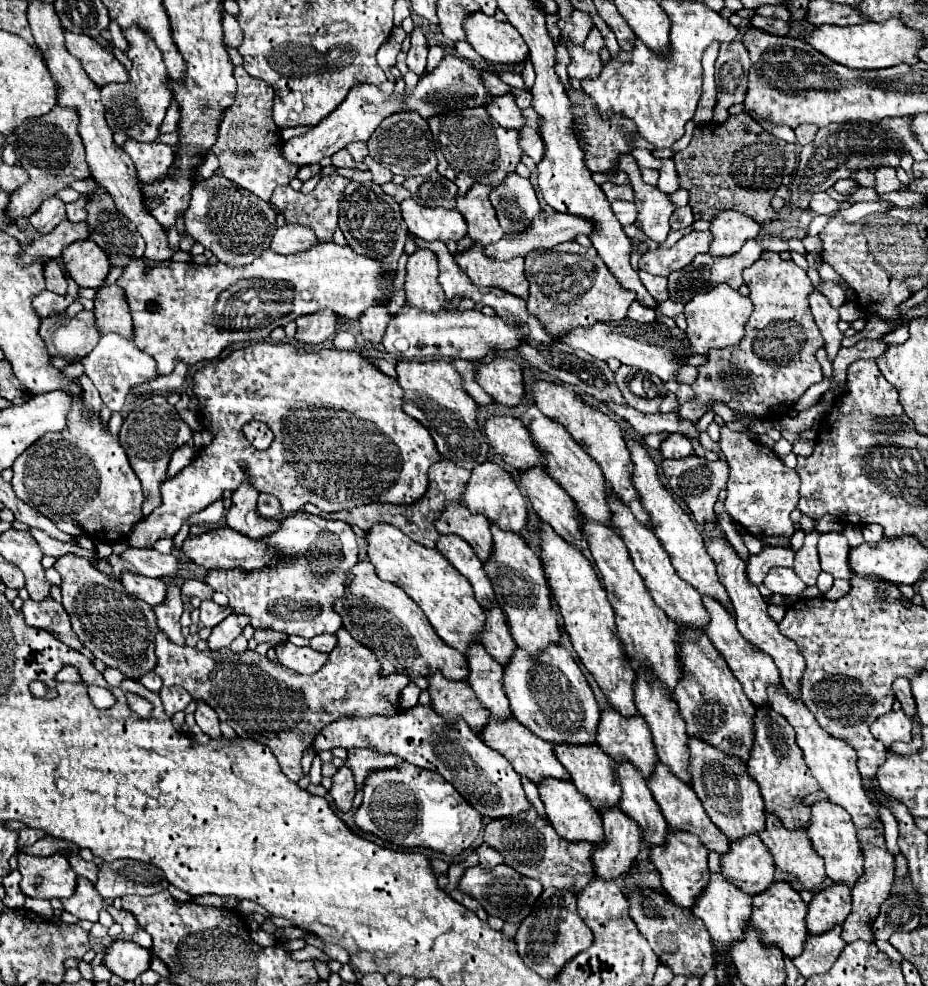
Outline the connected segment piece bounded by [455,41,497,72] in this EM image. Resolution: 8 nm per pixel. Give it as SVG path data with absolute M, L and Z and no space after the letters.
M467 41L456 42L455 44L456 54L464 58L463 60L467 60L470 63L477 65L476 67L484 70L484 71L496 71L497 67L486 61L483 57L478 55L472 46Z

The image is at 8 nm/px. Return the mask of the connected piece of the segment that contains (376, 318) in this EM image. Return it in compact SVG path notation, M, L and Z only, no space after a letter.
M366 310L360 316L360 328L362 328L362 336L366 342L374 344L374 348L378 352L384 352L382 348L382 336L386 332L386 326L390 322L390 316L386 310Z

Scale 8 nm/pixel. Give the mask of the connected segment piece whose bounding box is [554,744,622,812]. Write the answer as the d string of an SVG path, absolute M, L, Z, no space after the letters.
M598 744L594 746L554 746L554 752L562 766L572 774L572 782L578 788L580 794L584 794L596 810L606 810L612 806L618 806L622 790L616 776L616 762L602 752Z

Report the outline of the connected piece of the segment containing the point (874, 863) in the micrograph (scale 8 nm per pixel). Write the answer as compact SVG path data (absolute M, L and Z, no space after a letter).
M860 830L858 840L864 852L864 874L858 878L858 882L852 888L852 912L842 924L842 938L844 942L854 942L854 940L870 940L874 942L874 932L872 932L872 922L878 916L880 904L890 896L892 880L894 880L894 856L886 850L886 842L882 834L874 834L874 830Z

